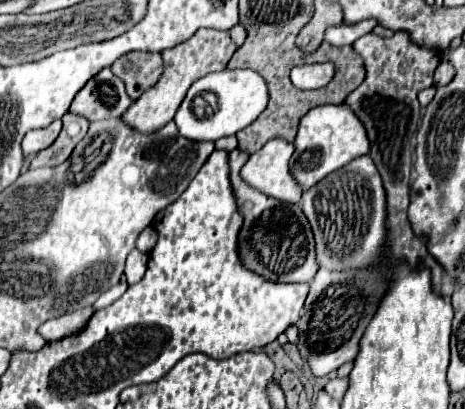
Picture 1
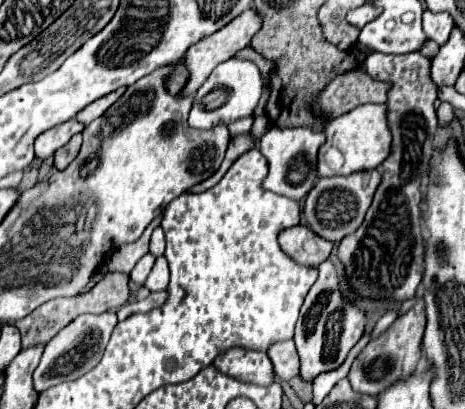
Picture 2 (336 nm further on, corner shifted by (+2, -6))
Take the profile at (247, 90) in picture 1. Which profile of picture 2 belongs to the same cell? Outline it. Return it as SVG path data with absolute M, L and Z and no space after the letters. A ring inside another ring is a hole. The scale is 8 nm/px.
M230 58L212 70L202 88L194 94L194 104L188 116L188 124L196 130L212 130L218 124L232 124L242 118L254 116L254 110L262 98L264 80L258 66L250 60Z

